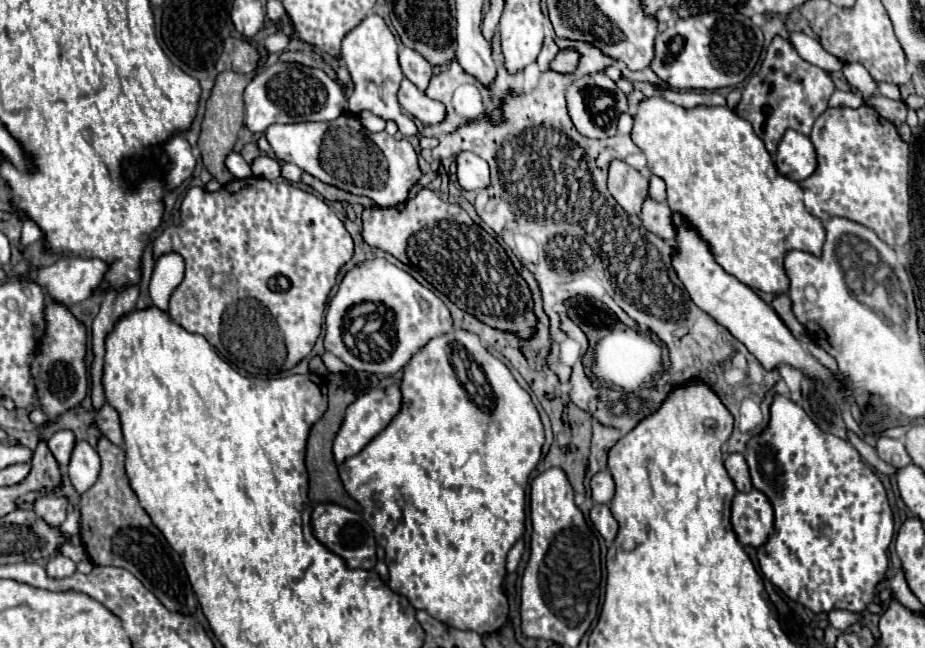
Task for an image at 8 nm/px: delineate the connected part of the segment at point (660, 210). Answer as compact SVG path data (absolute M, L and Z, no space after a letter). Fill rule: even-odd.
M651 198L645 200L641 220L649 232L663 240L675 240L677 238L677 228L673 224L673 212L669 210L667 202L653 202Z

